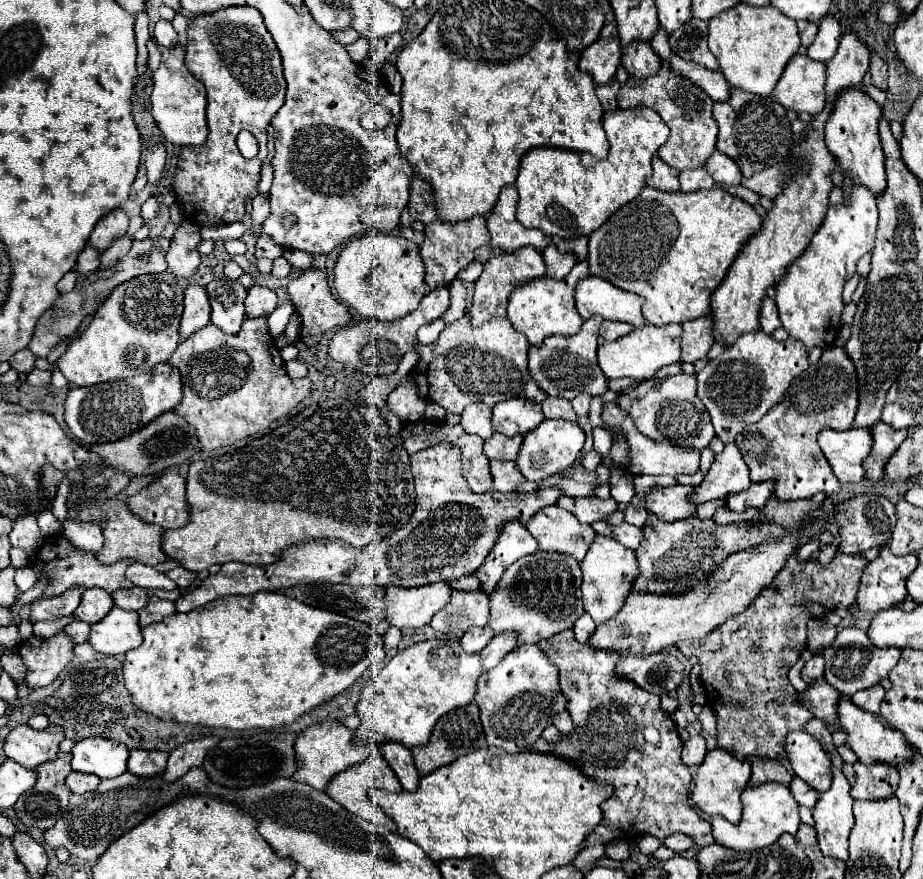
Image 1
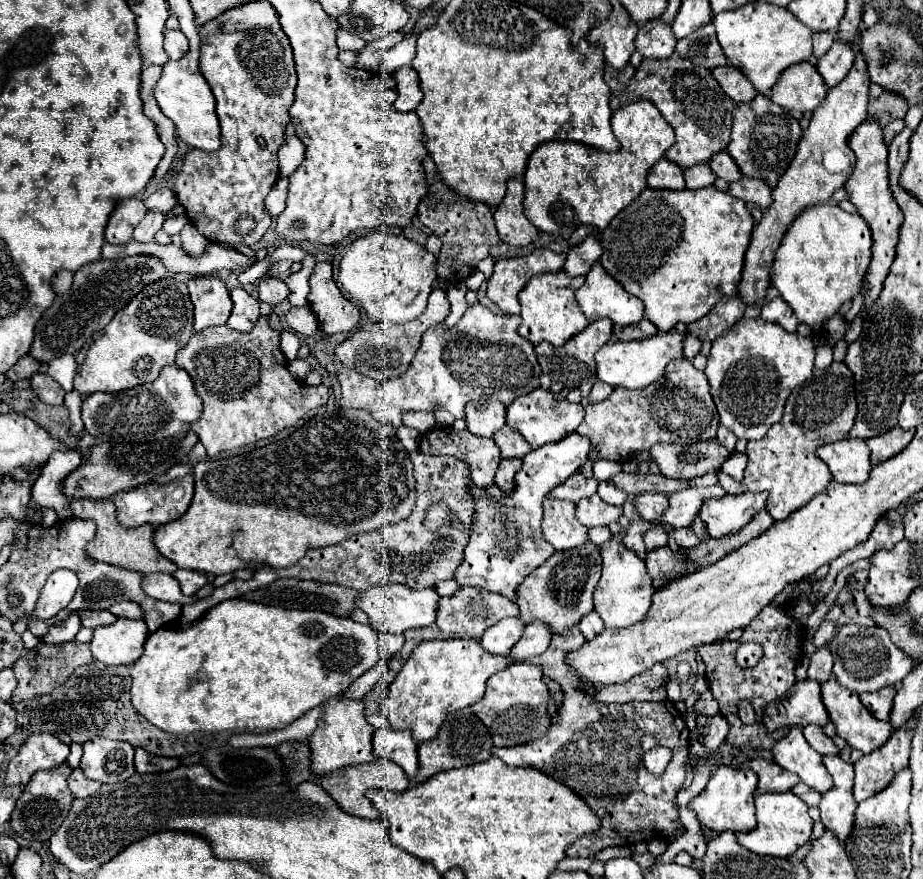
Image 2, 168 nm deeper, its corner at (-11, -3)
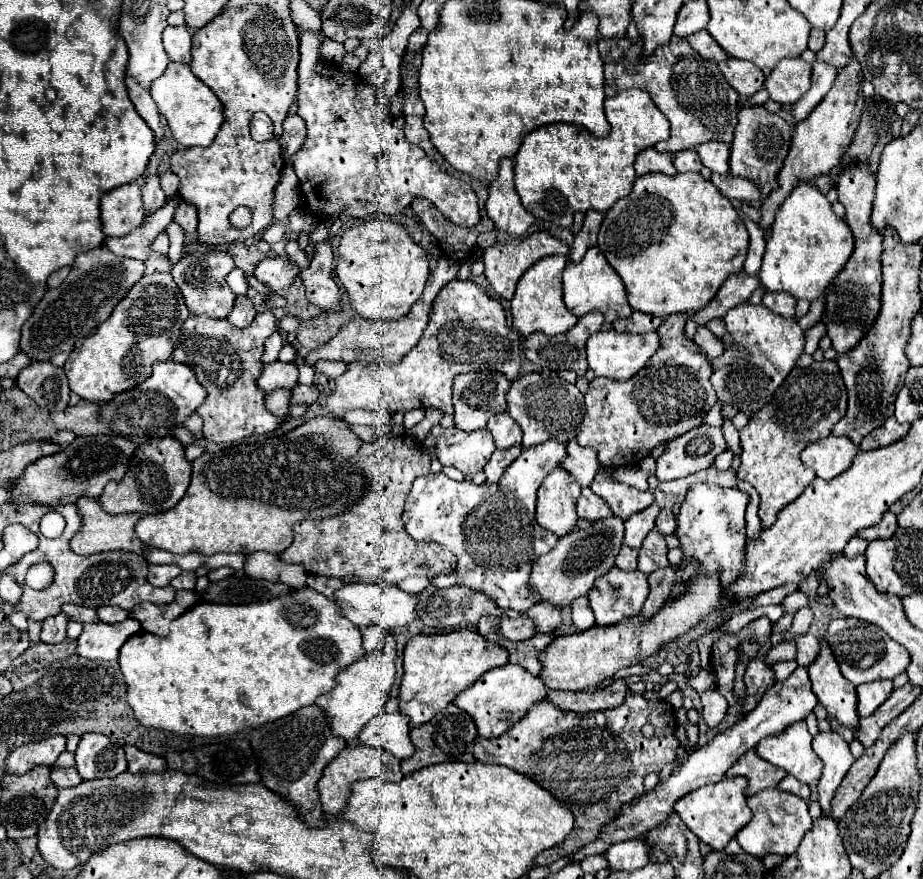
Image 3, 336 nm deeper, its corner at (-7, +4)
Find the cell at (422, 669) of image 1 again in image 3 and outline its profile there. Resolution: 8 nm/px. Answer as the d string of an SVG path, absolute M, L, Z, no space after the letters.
M456 628L446 634L414 636L404 648L404 676L398 690L400 712L410 718L410 726L426 724L436 712L446 708L462 690L470 688L484 672L508 664L508 652L484 640L476 630Z

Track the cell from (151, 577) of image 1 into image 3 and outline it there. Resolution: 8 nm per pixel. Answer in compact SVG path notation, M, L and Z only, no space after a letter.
M150 564L148 570L150 570L148 572L148 582L152 586L158 586L158 588L168 586L170 580L174 580L182 572L178 566L162 566L162 564Z

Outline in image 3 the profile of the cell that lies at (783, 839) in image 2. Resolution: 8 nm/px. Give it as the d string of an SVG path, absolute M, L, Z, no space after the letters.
M768 788L758 792L756 796L748 798L748 806L752 810L752 820L736 834L738 844L752 856L764 858L766 854L784 854L790 856L802 836L810 830L812 818L808 814L808 804L800 796L794 796L790 792L782 792L778 788Z

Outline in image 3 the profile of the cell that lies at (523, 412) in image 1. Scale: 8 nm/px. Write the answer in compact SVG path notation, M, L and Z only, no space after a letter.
M526 374L512 382L508 390L508 414L520 424L524 432L522 446L534 446L542 444L546 440L558 440L558 442L570 442L584 416L584 396L582 392L562 380L562 378L544 378L542 374Z

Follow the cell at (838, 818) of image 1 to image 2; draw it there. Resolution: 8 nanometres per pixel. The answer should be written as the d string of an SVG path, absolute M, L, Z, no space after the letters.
M824 755L824 765L834 779L834 787L822 795L820 817L826 829L834 831L840 841L846 841L854 823L856 801L852 795L854 767L852 763L842 761L840 755Z

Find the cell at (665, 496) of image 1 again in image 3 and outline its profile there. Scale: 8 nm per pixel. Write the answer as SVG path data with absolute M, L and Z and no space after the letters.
M600 472L596 474L594 482L590 484L592 492L598 494L600 498L604 498L608 502L608 506L612 508L612 512L616 516L620 516L622 520L630 518L632 514L648 508L654 502L654 494L650 490L642 492L638 488L614 482L608 476L602 476Z

